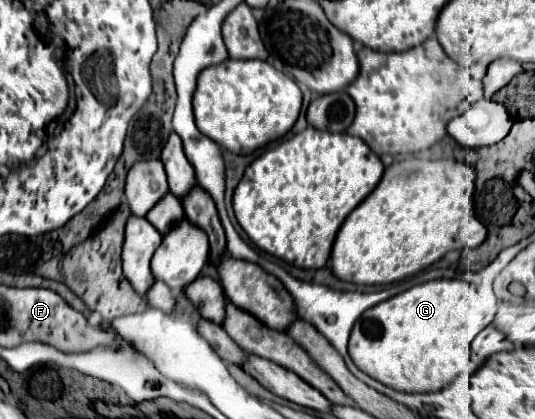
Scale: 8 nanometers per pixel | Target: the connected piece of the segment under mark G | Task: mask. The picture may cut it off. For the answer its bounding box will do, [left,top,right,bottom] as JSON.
[348,279,484,393]

